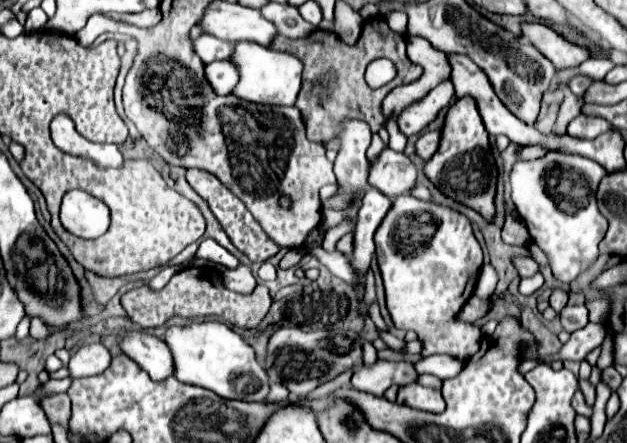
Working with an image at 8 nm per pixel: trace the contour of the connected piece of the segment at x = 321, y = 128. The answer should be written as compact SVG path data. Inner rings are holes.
M372 17L364 23L362 33L358 37L358 41L354 45L344 43L338 35L322 31L322 29L314 29L308 37L304 39L284 39L282 35L272 39L272 49L284 49L290 51L292 55L300 57L300 61L304 63L304 81L300 87L300 93L296 97L296 107L302 113L304 125L306 125L306 137L310 141L316 143L324 143L336 137L336 125L344 119L362 119L370 125L372 133L378 133L386 119L382 117L382 101L384 97L398 85L406 85L416 81L422 75L422 67L414 65L408 57L406 57L406 41L402 35L390 31L388 23L384 17ZM386 57L390 59L396 69L398 75L384 85L382 89L370 89L364 81L364 69L368 67L370 61Z

